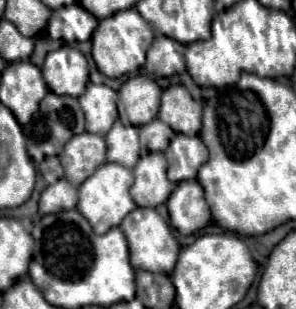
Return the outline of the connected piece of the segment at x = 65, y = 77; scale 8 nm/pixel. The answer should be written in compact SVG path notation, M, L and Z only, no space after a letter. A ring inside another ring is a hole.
M63 45L59 50L47 54L43 62L43 78L53 94L81 96L89 80L89 66L83 52L70 45Z

